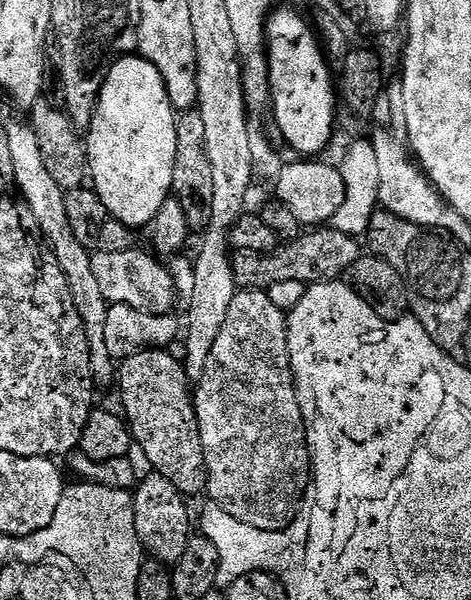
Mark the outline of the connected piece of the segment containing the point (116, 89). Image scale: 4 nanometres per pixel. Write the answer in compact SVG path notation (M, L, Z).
M127 55L110 67L102 86L102 97L94 110L94 119L85 136L88 179L92 189L108 205L108 213L131 229L145 229L160 213L160 205L171 198L174 190L174 166L176 165L176 112L168 101L168 93L156 65L139 57Z

